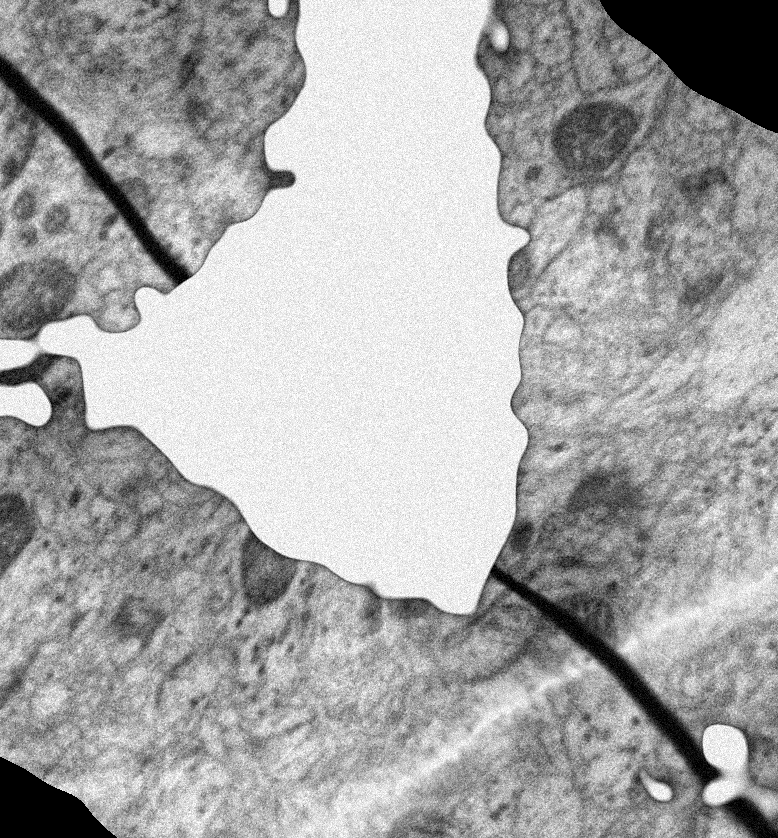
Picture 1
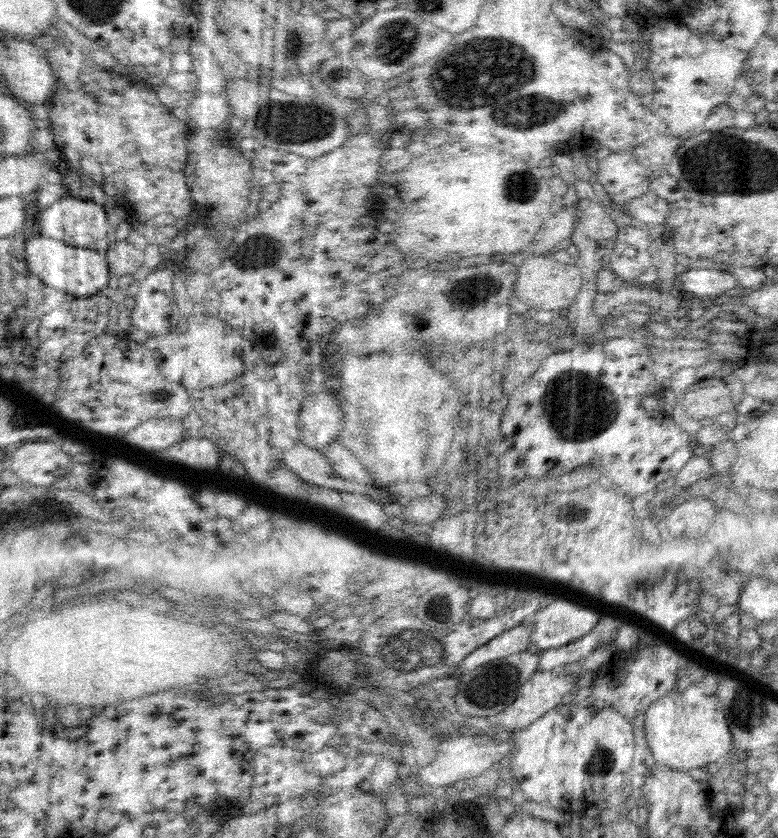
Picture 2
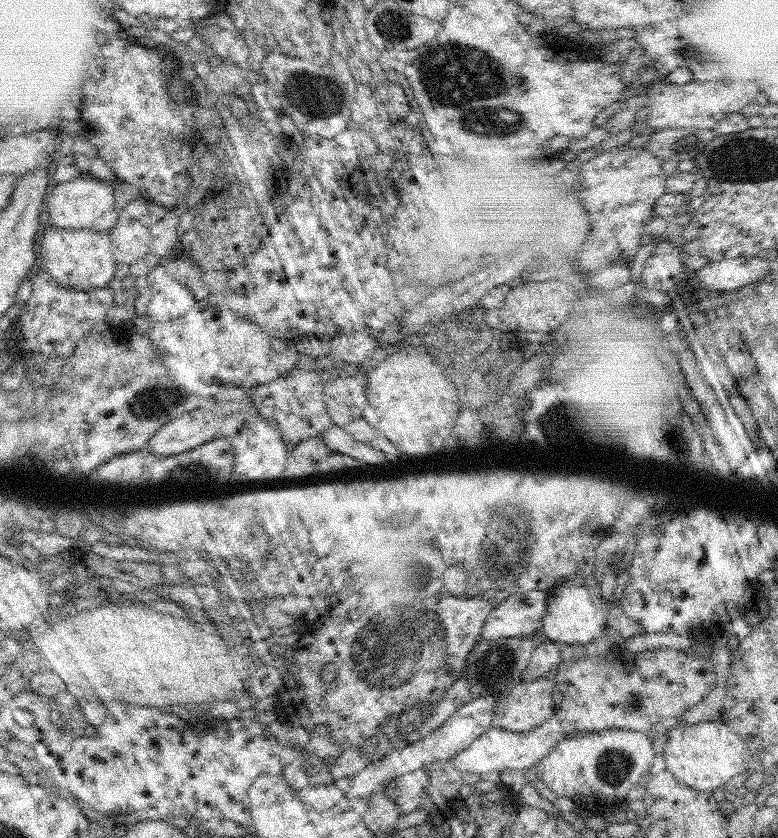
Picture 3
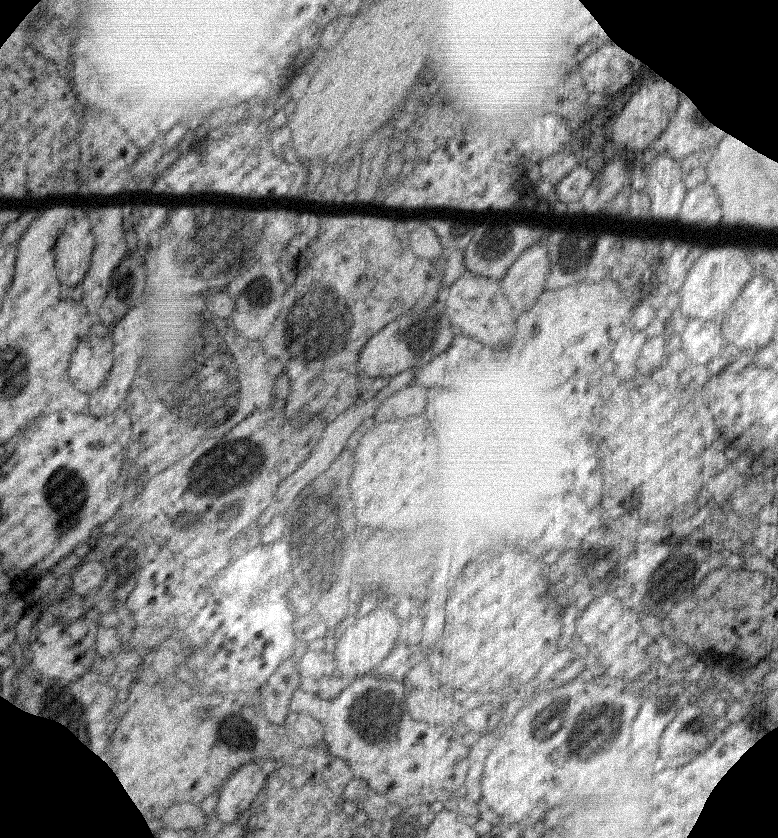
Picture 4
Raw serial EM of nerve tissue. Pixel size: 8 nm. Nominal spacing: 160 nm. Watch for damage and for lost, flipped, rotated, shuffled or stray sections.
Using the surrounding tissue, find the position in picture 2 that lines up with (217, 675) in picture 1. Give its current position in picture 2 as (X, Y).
(682, 410)

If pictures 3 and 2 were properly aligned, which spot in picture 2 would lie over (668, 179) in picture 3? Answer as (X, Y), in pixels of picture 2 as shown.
(661, 185)

